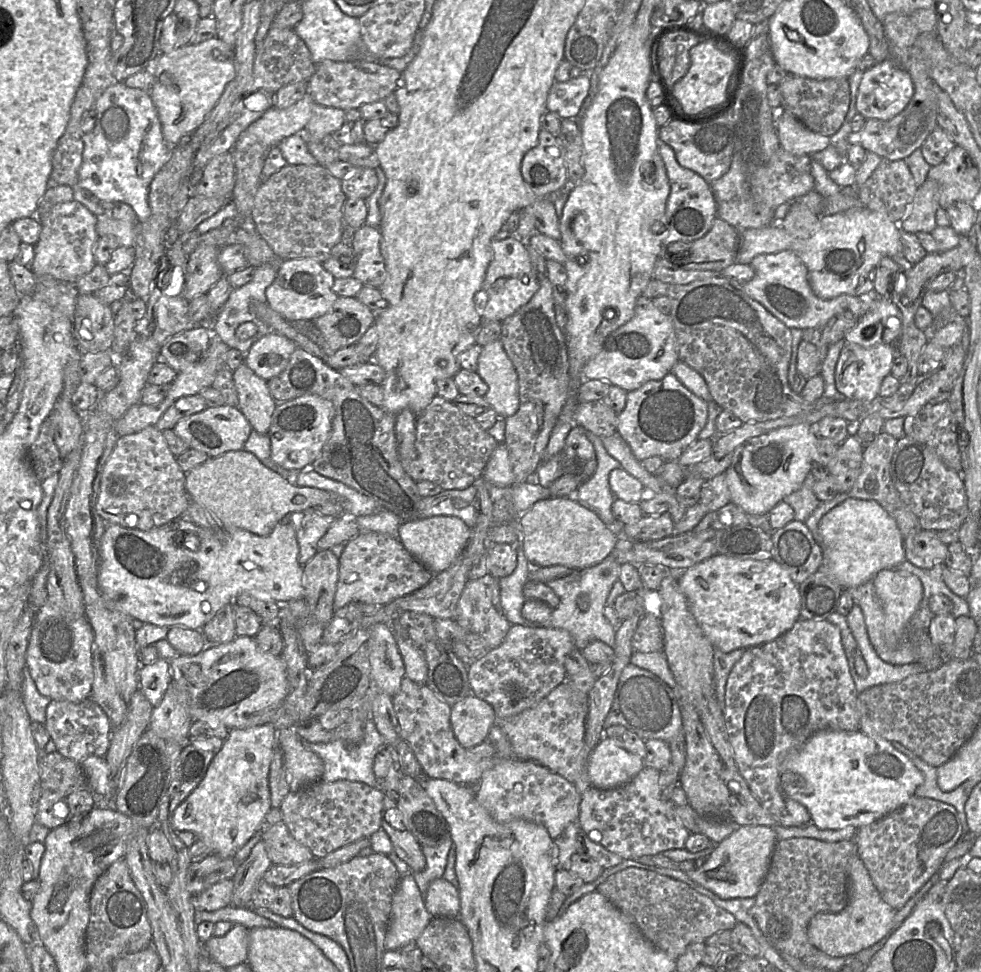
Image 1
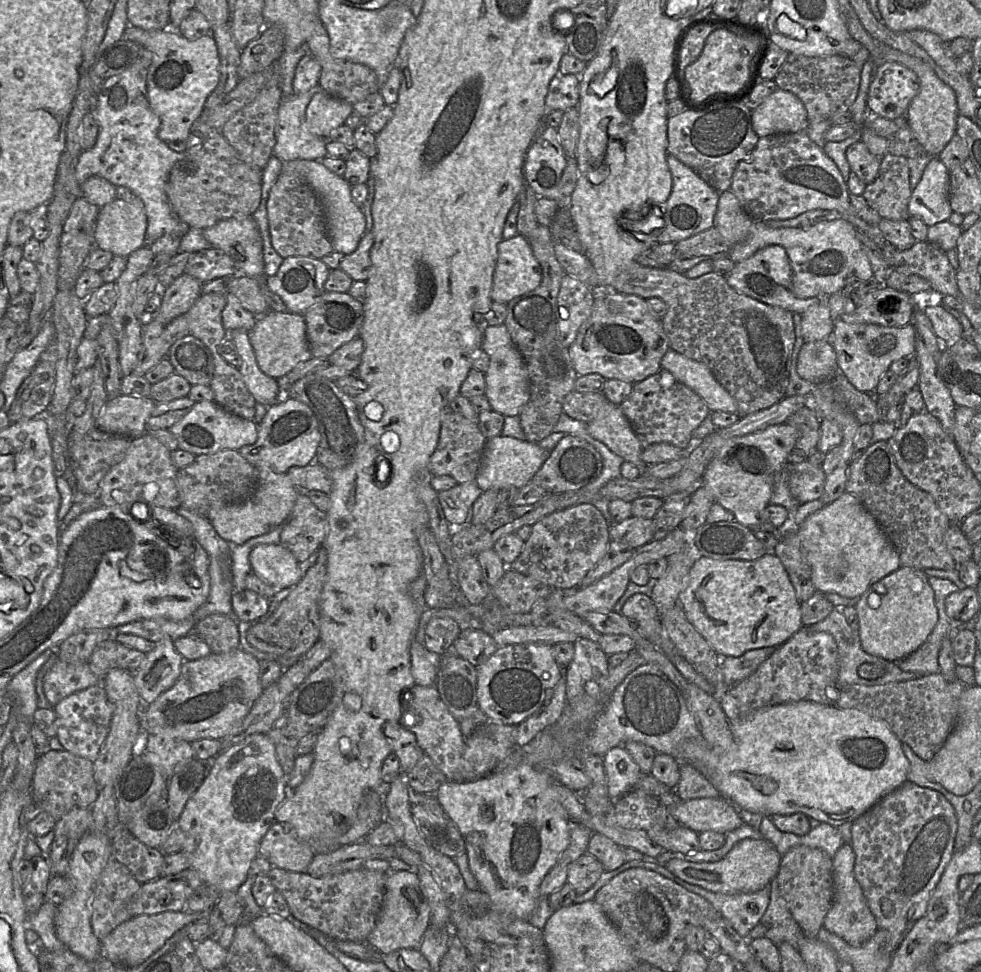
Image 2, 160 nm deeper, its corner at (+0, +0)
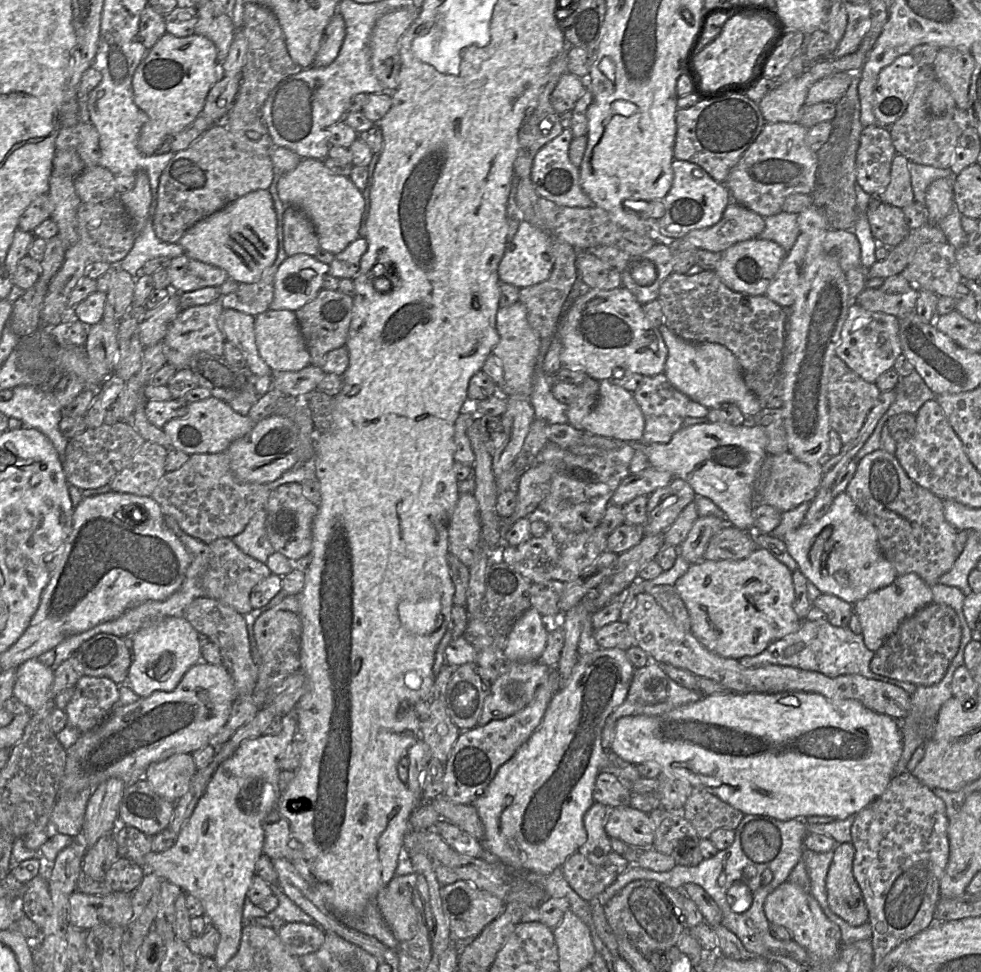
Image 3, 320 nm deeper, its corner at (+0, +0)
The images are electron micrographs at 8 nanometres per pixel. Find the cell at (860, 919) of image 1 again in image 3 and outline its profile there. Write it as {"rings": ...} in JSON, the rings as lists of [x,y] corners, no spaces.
{"rings":[[[843,843],[834,848],[834,857],[826,879],[831,911],[851,926],[868,922],[869,914],[862,891],[853,876],[855,848]]]}

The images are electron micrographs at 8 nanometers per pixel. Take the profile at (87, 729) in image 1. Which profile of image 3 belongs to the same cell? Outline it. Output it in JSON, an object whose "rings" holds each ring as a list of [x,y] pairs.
{"rings":[[[83,675],[65,708],[67,725],[81,734],[99,726],[114,711],[120,699],[120,685],[106,677]]]}

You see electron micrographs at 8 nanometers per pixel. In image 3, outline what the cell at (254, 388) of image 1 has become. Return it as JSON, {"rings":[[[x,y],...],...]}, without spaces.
{"rings":[[[224,309],[220,317],[220,328],[226,341],[234,344],[243,354],[251,376],[272,376],[274,372],[262,359],[256,345],[255,320],[255,316]]]}

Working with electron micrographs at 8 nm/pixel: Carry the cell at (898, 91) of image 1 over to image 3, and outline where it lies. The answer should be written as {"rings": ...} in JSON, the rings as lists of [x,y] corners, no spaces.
{"rings":[[[909,53],[897,57],[880,71],[873,93],[876,125],[890,127],[904,114],[920,68]]]}

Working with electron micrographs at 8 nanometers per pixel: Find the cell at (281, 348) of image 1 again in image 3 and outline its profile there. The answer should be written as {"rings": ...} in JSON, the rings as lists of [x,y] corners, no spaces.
{"rings":[[[267,310],[256,316],[255,340],[260,356],[273,372],[300,371],[311,365],[311,356],[295,312]]]}

